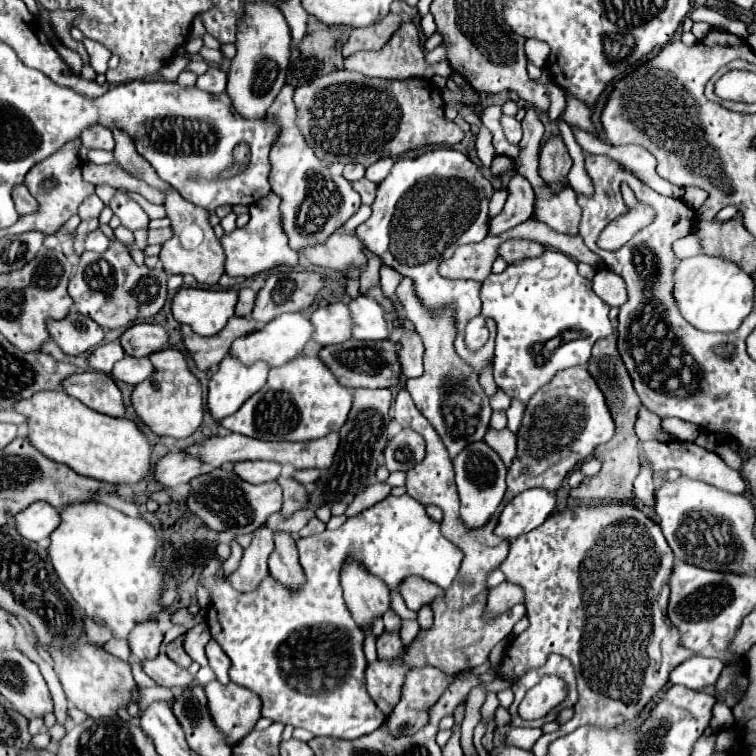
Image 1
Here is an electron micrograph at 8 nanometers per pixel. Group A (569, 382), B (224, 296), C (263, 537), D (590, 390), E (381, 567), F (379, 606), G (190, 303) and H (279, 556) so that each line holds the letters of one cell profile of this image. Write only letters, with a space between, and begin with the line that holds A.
A D
B G
C
E
F
H

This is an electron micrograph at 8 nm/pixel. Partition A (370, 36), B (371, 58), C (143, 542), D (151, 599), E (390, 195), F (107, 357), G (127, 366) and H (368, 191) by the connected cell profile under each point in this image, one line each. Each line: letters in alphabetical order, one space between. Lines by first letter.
A
B
C D
E
F
G
H

